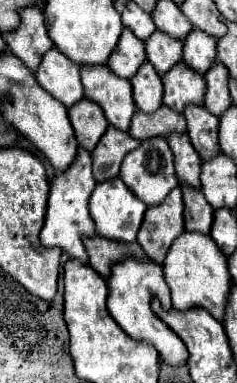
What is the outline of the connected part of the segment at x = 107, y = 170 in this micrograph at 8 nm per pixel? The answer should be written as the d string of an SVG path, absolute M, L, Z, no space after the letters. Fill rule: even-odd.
M107 127L101 141L93 149L93 177L95 181L107 181L119 175L119 167L123 157L137 149L139 141L131 139L129 133L119 131L117 127Z

